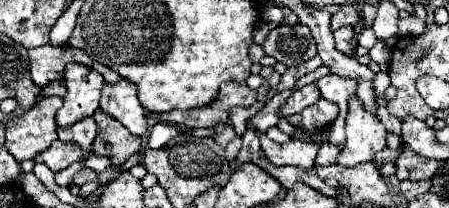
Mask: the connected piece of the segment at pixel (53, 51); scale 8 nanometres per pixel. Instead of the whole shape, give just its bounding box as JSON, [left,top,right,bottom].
[29,44,121,86]

